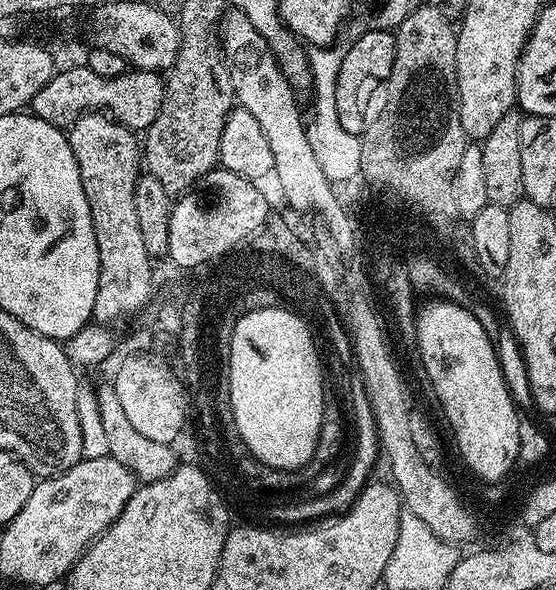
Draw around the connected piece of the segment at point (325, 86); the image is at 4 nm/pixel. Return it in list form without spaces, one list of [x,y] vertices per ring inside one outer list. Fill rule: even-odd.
[[[340,45],[312,47],[308,51],[308,64],[312,74],[312,121],[307,124],[310,149],[314,149],[314,157],[318,157],[318,165],[322,165],[322,173],[333,185],[348,183],[351,179],[361,178],[362,145],[359,135],[346,133],[338,122],[338,109],[334,109],[334,85],[338,85],[338,69],[342,69],[342,57],[345,48]]]

